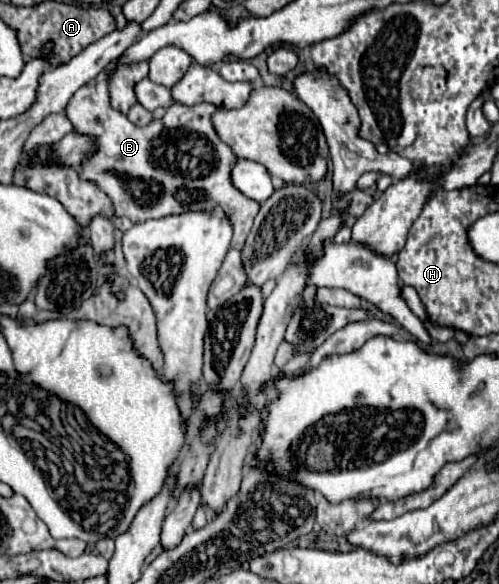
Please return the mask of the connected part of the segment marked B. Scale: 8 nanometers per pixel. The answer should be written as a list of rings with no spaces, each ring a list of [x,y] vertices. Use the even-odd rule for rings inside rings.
[[[115,61],[97,75],[97,85],[83,85],[65,107],[69,119],[77,125],[77,133],[93,135],[99,145],[97,153],[77,167],[79,175],[95,181],[99,189],[111,197],[115,215],[125,215],[133,223],[221,207],[233,227],[231,247],[243,249],[259,211],[259,203],[245,197],[231,183],[231,169],[237,157],[231,147],[219,139],[211,123],[211,115],[217,111],[217,105],[197,103],[187,107],[175,103],[167,109],[163,119],[137,127],[109,105],[107,81],[113,69]]]

